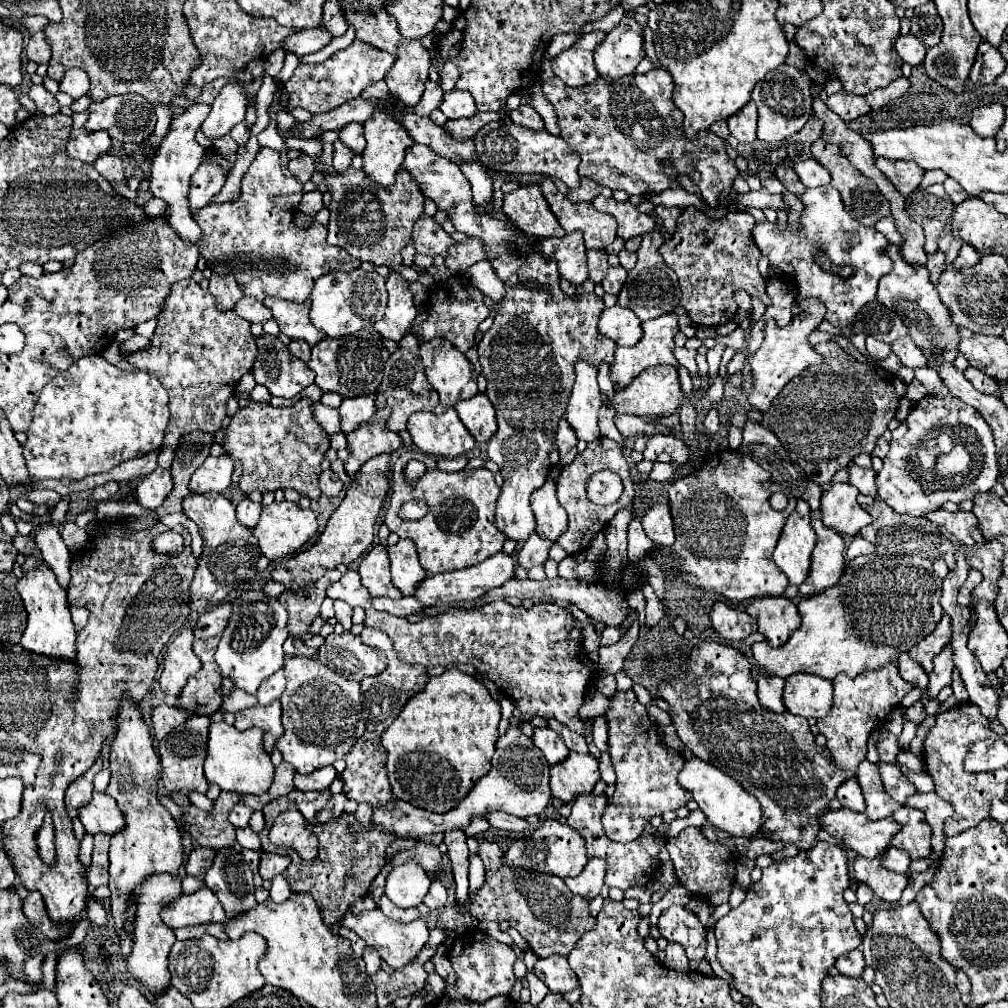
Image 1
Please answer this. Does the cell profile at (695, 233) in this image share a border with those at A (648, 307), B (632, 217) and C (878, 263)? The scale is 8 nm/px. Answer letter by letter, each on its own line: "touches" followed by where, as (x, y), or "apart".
A: touches (672, 270)
B: apart
C: touches (754, 241)

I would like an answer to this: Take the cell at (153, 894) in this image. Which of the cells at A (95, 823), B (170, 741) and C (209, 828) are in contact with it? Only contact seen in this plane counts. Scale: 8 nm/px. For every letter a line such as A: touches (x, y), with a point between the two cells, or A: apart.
A: apart
B: apart
C: apart

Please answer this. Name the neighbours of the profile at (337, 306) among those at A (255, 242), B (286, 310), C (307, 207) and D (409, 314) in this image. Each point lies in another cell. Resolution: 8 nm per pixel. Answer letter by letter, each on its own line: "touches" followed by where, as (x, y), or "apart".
A: touches (329, 272)
B: touches (312, 322)
C: apart
D: touches (386, 303)

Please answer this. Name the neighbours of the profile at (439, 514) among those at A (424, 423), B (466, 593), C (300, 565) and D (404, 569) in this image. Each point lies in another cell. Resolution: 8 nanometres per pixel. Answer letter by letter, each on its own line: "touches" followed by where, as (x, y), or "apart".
A: touches (425, 452)
B: touches (464, 568)
C: touches (389, 485)
D: touches (416, 552)

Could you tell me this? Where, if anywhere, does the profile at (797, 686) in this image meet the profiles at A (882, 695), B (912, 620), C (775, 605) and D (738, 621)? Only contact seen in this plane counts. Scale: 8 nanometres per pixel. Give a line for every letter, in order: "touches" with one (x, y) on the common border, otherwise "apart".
A: touches (832, 701)
B: touches (811, 673)
C: apart
D: apart

